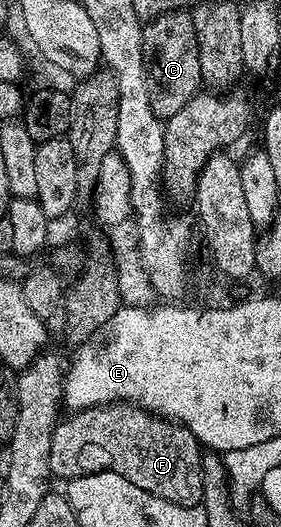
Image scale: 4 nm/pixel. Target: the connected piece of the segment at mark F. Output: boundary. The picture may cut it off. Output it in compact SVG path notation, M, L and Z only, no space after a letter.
M132 404L92 406L65 417L58 421L51 436L54 476L60 476L65 466L96 467L97 458L102 458L108 469L131 480L135 488L158 494L169 502L196 506L204 499L201 487L203 447L191 431L176 421L156 417Z

